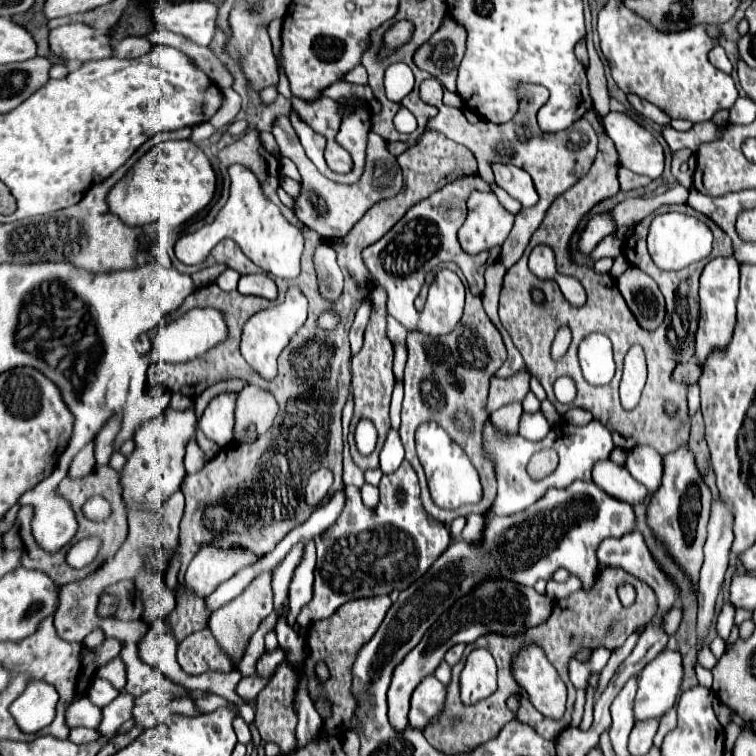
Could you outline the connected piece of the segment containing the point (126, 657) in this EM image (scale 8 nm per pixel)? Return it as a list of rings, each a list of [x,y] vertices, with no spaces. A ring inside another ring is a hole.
[[[124,641],[124,647],[120,651],[120,657],[122,657],[122,661],[126,663],[126,669],[128,669],[128,683],[126,683],[124,691],[130,691],[132,695],[140,697],[146,691],[150,691],[150,689],[160,687],[162,683],[166,683],[166,677],[158,669],[146,665],[140,659],[138,645],[136,643]]]

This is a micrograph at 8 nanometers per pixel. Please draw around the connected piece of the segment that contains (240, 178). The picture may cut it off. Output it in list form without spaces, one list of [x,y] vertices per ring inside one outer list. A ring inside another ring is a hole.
[[[230,165],[228,173],[232,185],[226,207],[220,211],[214,223],[198,229],[196,233],[180,237],[180,241],[176,243],[176,257],[186,265],[198,265],[204,263],[204,259],[216,247],[216,243],[232,239],[238,243],[242,253],[266,273],[272,273],[282,279],[296,279],[300,275],[300,257],[304,251],[302,231],[284,219],[280,209],[264,195],[260,181],[248,167]]]

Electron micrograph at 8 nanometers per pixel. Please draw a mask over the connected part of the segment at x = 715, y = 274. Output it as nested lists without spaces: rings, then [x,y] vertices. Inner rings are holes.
[[[716,257],[712,259],[700,277],[700,325],[696,333],[696,357],[704,363],[706,355],[714,347],[724,347],[736,323],[736,299],[738,299],[738,267],[740,263],[734,257]]]

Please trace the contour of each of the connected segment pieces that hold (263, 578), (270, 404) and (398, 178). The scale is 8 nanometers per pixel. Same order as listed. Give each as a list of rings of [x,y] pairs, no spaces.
[[[262,571],[250,587],[210,617],[210,631],[220,649],[230,651],[232,627],[258,627],[273,611],[272,571]]]
[[[248,385],[237,394],[236,427],[234,436],[240,435],[248,425],[254,425],[258,435],[266,433],[278,413],[276,399],[260,387]]]
[[[278,115],[276,121],[272,123],[272,135],[278,141],[280,153],[288,159],[292,159],[302,175],[302,193],[296,199],[296,217],[308,225],[310,229],[322,233],[324,237],[336,241],[342,239],[342,235],[346,235],[348,231],[352,231],[354,223],[358,223],[360,217],[364,217],[364,213],[376,205],[378,201],[384,199],[392,199],[402,191],[402,171],[400,165],[396,163],[396,157],[388,151],[388,143],[384,139],[380,139],[380,135],[370,133],[368,135],[368,157],[366,157],[366,171],[362,175],[362,179],[356,185],[340,185],[334,181],[328,181],[314,165],[312,161],[306,157],[298,135],[294,133],[292,127],[284,127],[278,131],[278,121],[290,121],[286,115]]]

